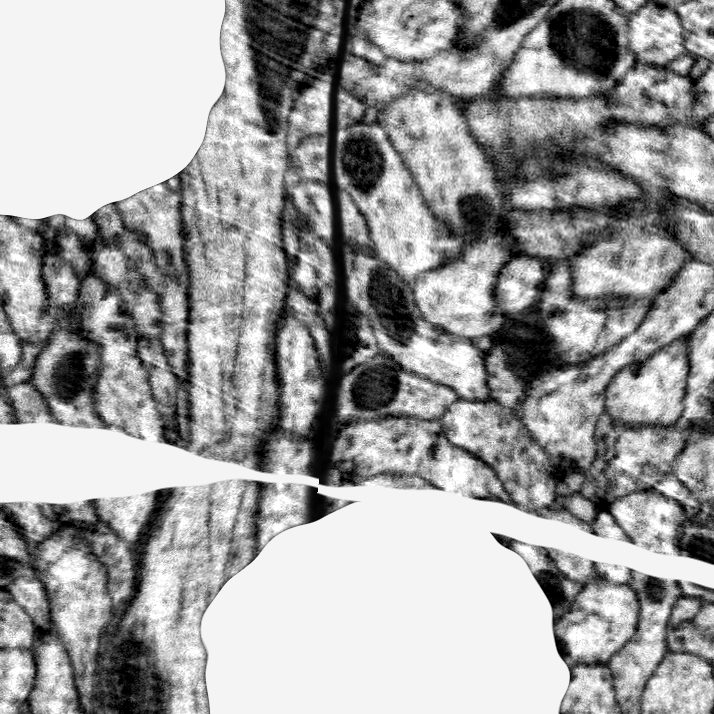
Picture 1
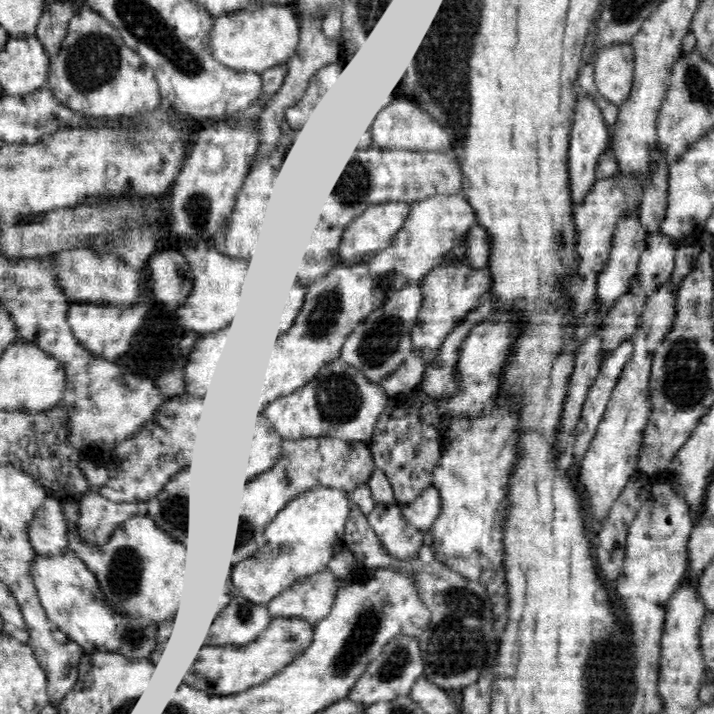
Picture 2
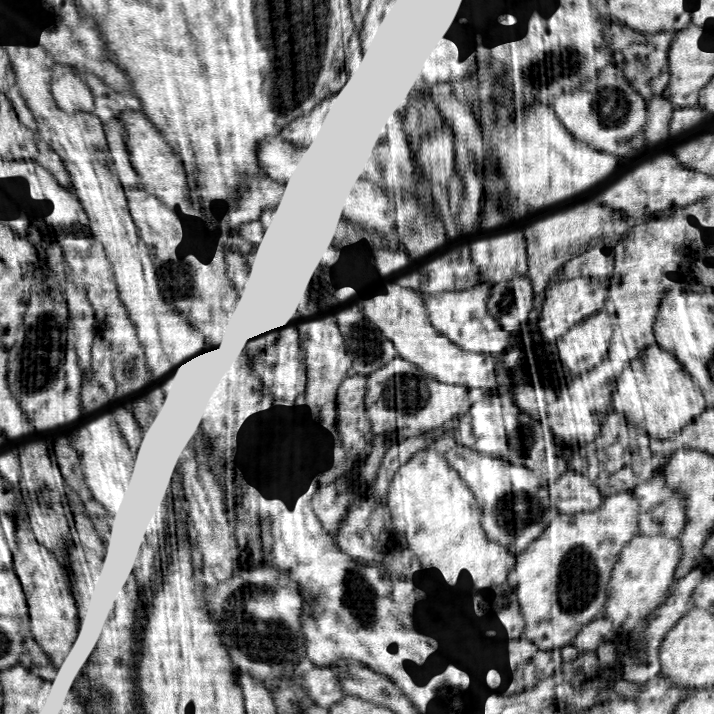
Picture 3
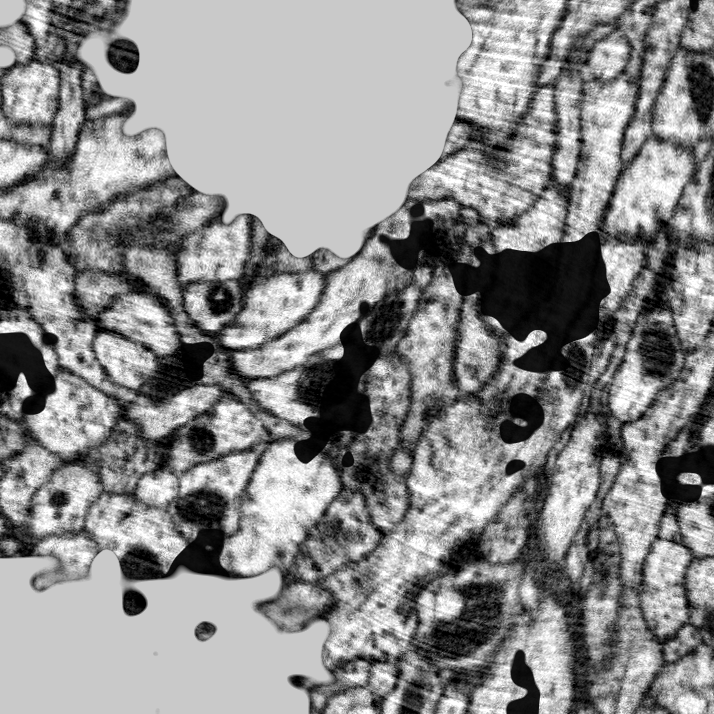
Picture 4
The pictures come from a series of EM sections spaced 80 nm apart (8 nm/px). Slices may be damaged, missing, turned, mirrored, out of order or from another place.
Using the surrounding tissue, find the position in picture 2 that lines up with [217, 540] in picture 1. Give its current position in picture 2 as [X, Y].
[529, 527]

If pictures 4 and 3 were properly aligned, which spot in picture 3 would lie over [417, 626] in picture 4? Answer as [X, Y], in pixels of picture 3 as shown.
[294, 627]

